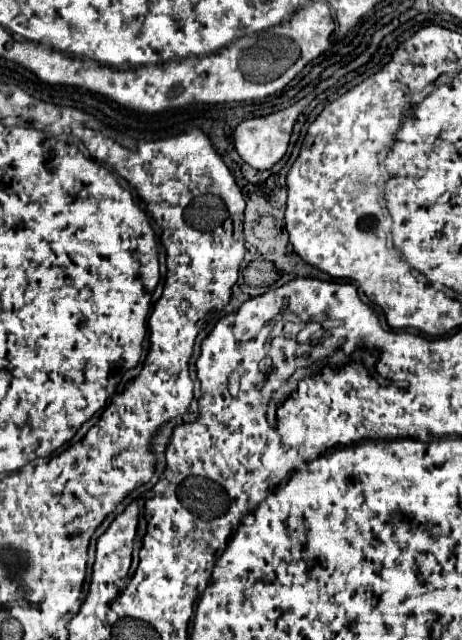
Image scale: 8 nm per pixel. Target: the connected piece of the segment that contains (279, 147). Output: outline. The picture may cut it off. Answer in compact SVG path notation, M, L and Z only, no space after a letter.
M300 101L288 109L282 109L282 111L276 111L272 115L266 115L266 117L254 117L254 119L246 119L242 121L236 131L234 131L234 145L236 145L236 151L238 155L254 169L258 171L268 171L272 169L288 151L288 143L290 143L290 137L292 137L292 129L294 129L294 123L298 119L298 115L302 113L302 109L306 107L306 101Z

